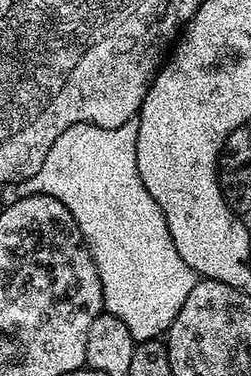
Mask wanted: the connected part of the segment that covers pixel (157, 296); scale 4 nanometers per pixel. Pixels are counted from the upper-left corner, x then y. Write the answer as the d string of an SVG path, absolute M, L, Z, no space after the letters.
M137 119L115 128L101 128L95 124L68 126L68 130L52 142L44 166L36 170L32 188L34 192L56 198L68 206L96 262L102 283L103 309L120 318L120 322L128 326L128 334L132 334L134 341L141 342L159 339L172 326L176 314L180 314L180 306L184 306L188 294L192 294L192 286L198 284L200 277L184 258L180 258L164 214L160 206L156 206L156 198L152 198L152 194L144 190L144 182L140 182L140 170L136 166L137 137Z

